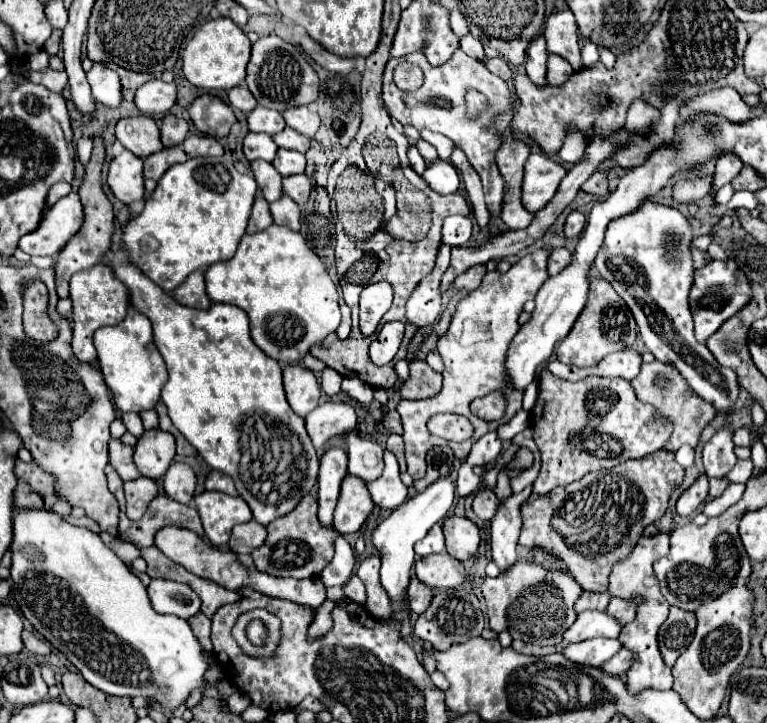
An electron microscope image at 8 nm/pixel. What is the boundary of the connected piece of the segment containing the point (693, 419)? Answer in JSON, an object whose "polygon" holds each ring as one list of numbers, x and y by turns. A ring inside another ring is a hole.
{"polygon":[[661,361,643,363,641,365,641,373,633,379,631,385,633,385,639,401,653,405,655,409,659,409,663,415,667,415,673,421,675,429,673,429,673,435,669,437,669,441,665,445,665,449,669,449,669,451,677,451,685,443,691,445,691,447,695,447,697,441,699,441,699,437,701,437,701,431,705,429,705,425,717,415,717,409,711,403,703,401,697,393,693,393,693,389,689,389,687,381,681,377,681,373,673,365,665,365],[657,373,663,373,663,375,667,375,671,379,671,385,667,389,659,389,659,387,653,385,653,379,655,379]]}

